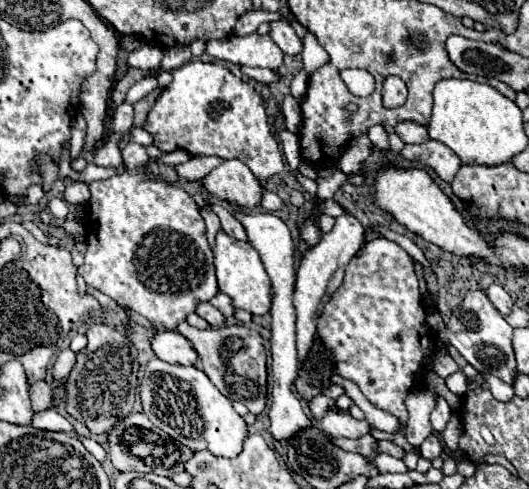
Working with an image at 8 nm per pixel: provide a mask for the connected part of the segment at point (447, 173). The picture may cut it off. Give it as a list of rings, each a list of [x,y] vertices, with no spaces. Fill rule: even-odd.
[[[428,140],[424,144],[408,144],[400,150],[400,156],[432,168],[444,182],[452,182],[454,174],[462,166],[460,158],[438,140]]]

